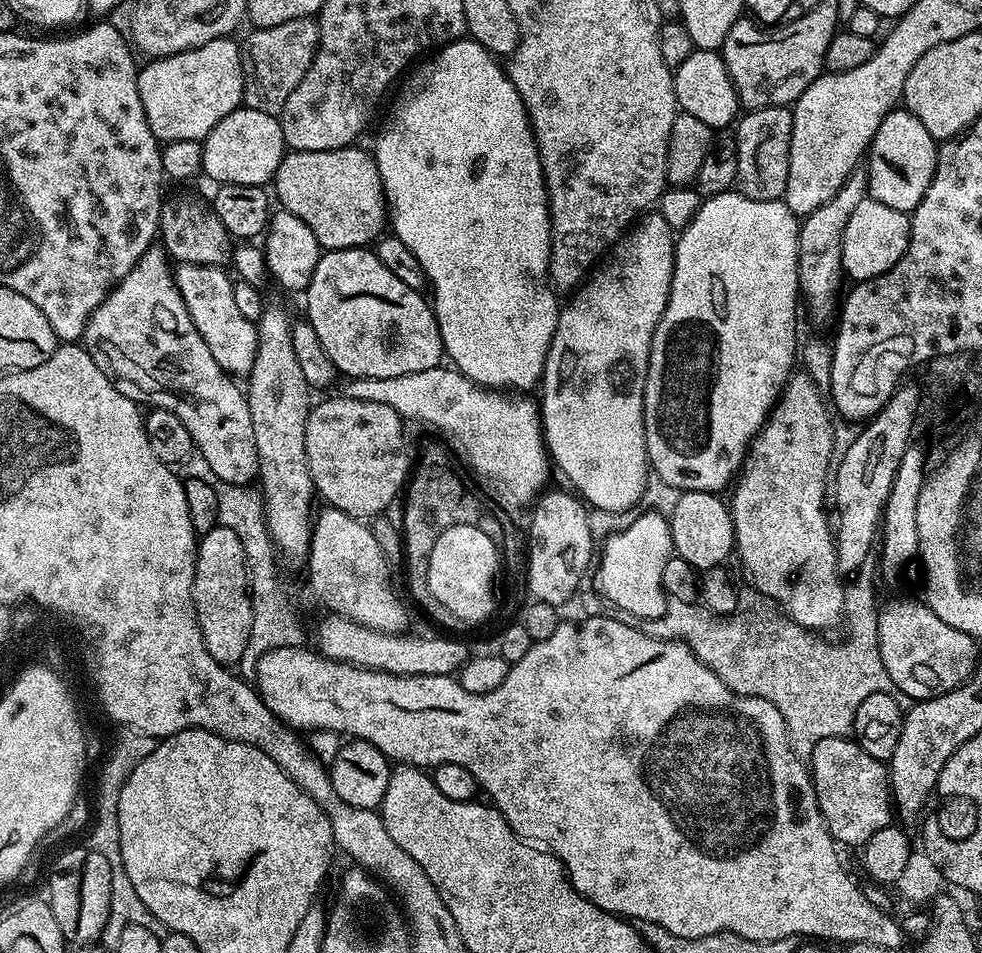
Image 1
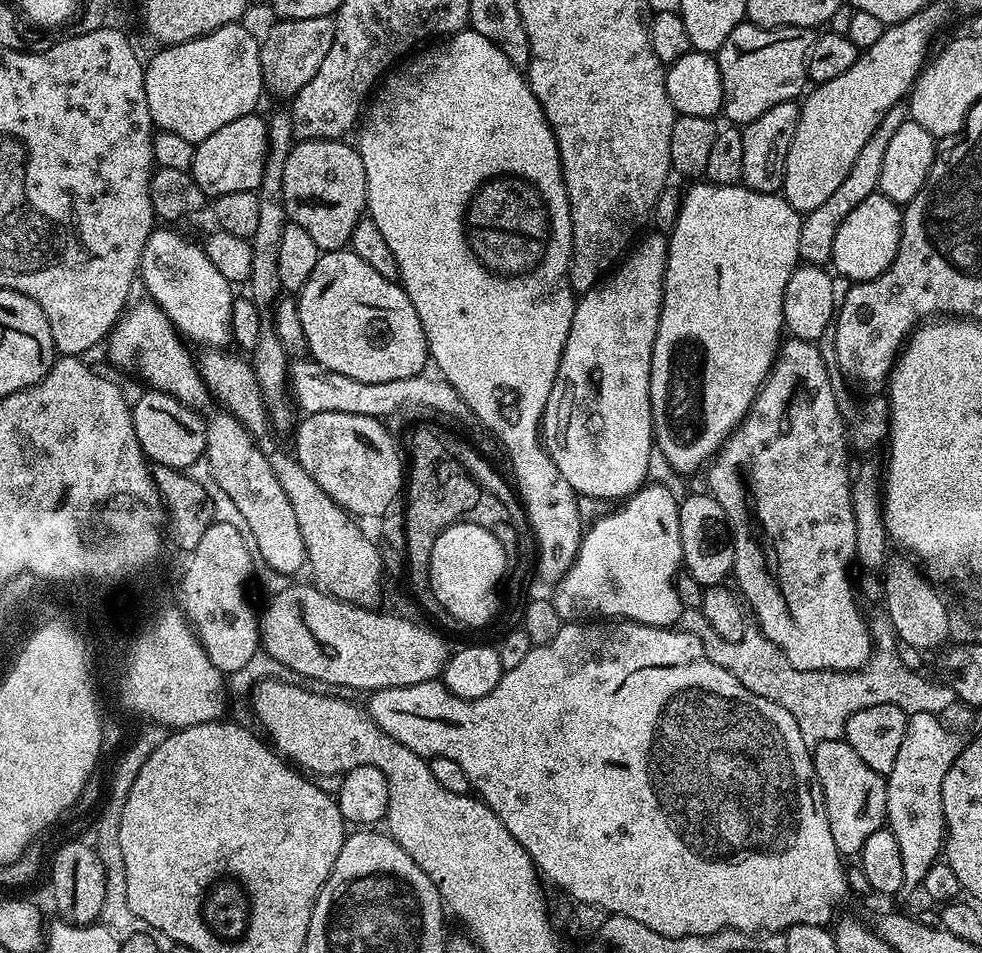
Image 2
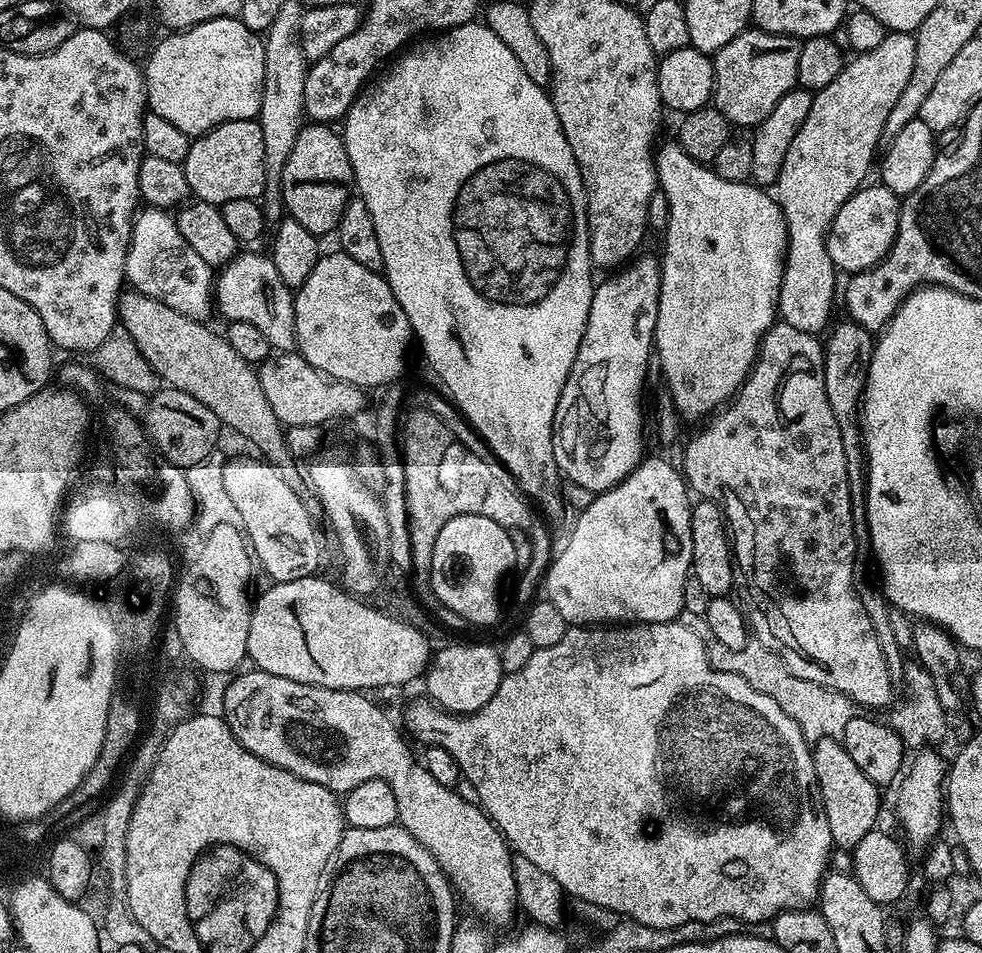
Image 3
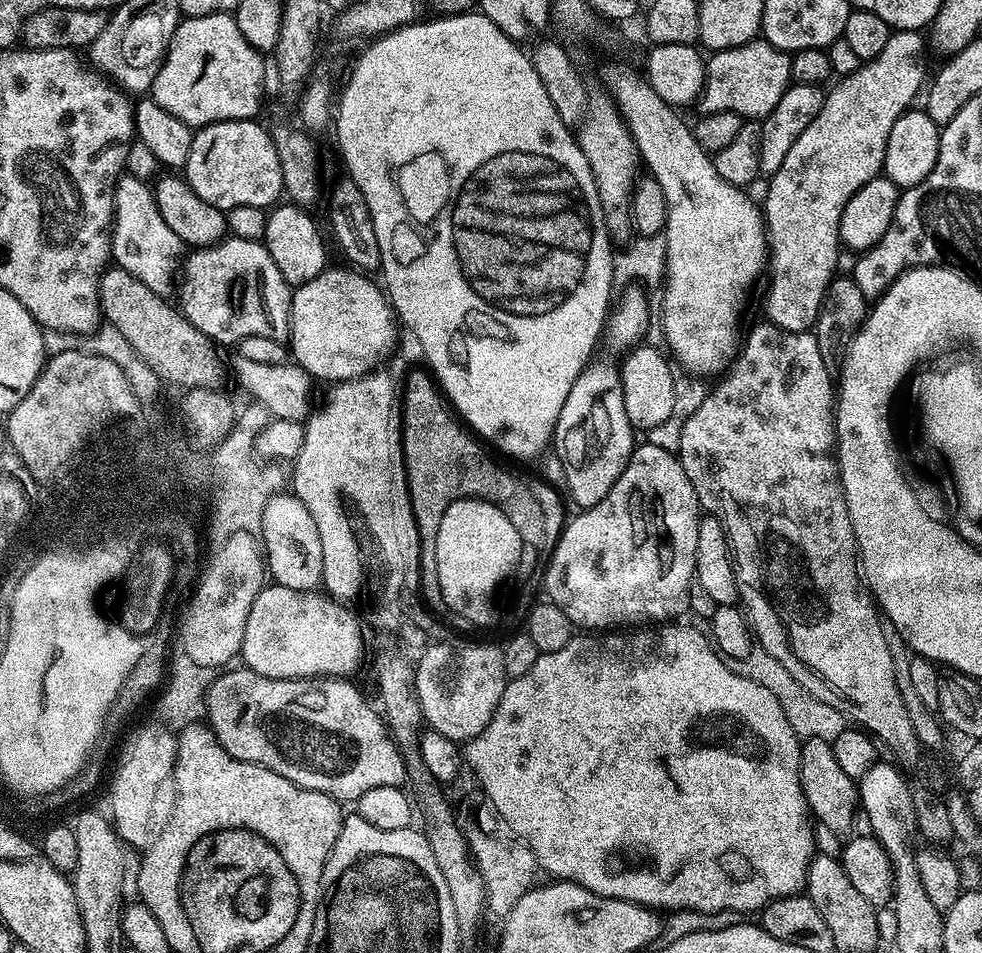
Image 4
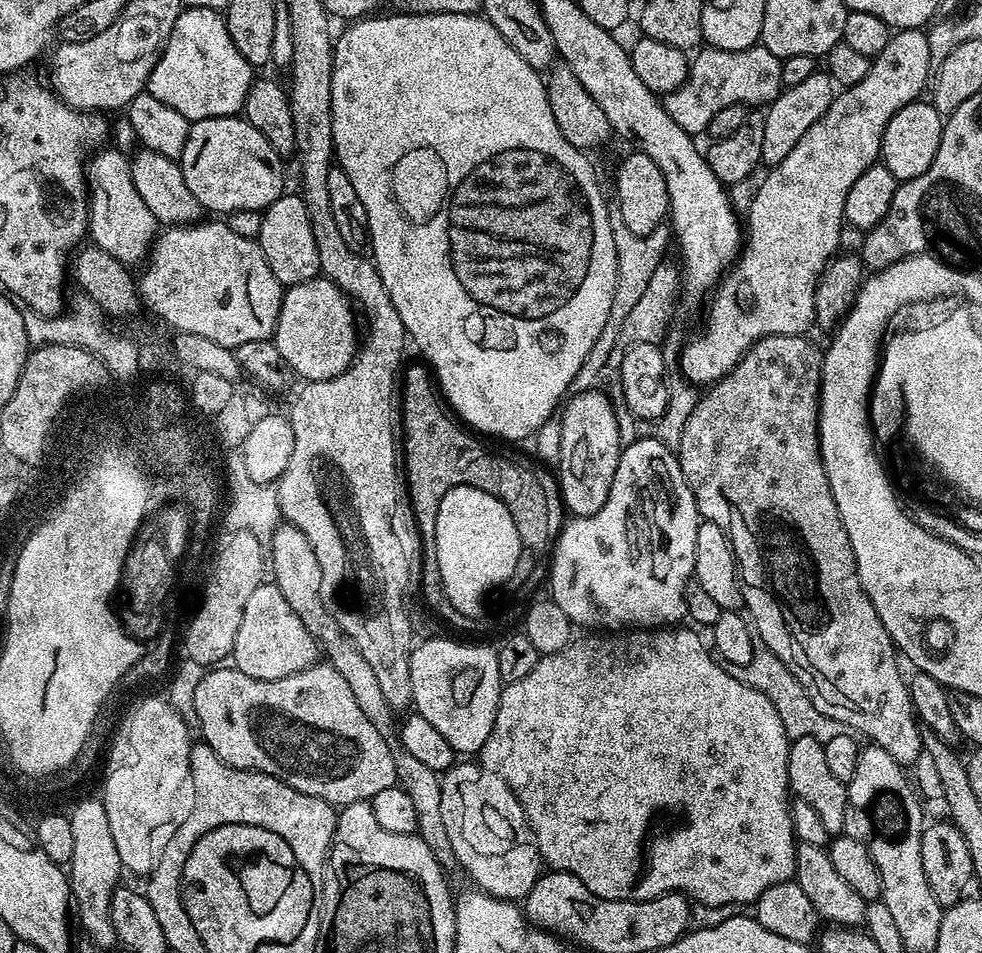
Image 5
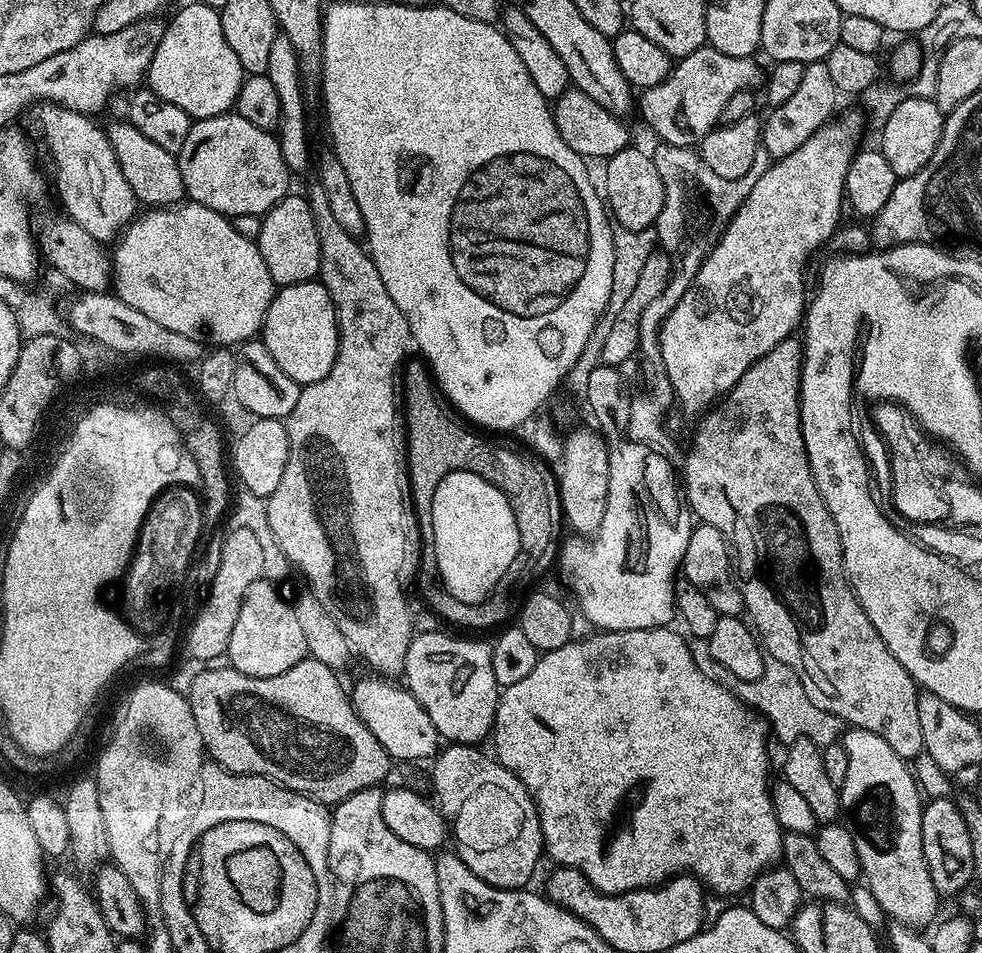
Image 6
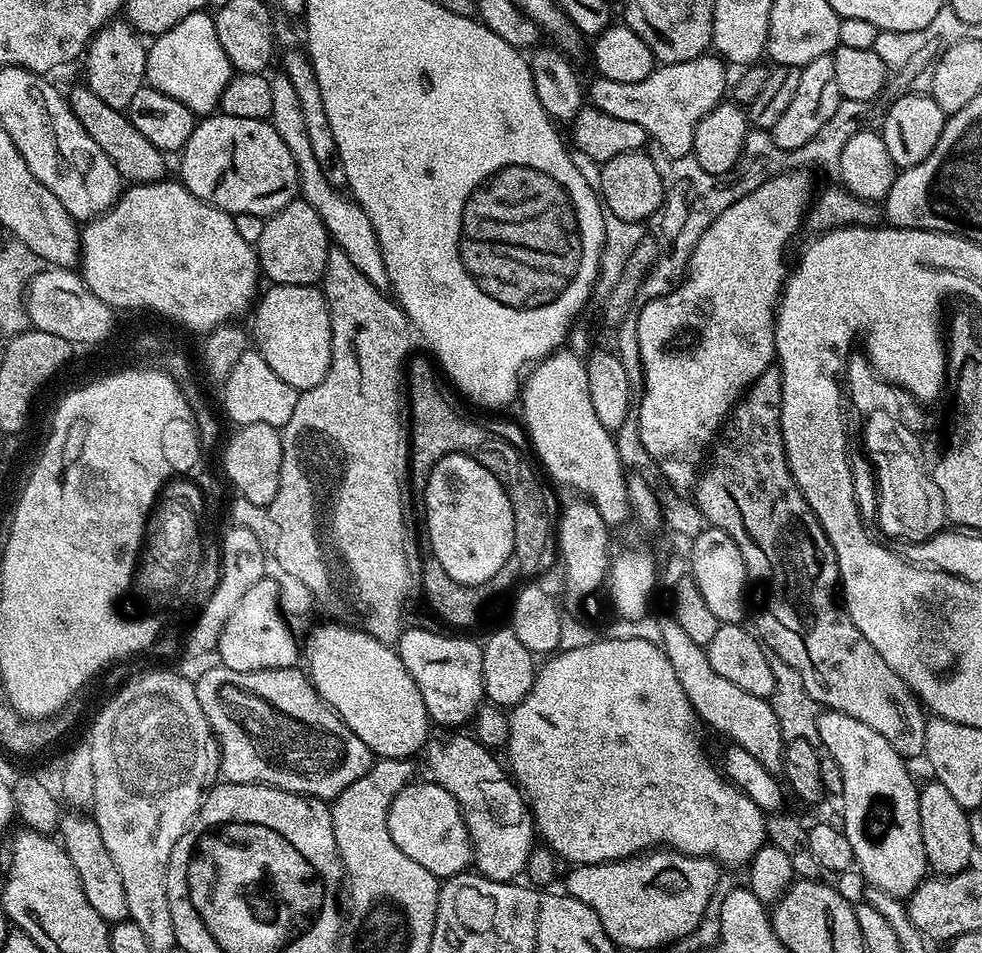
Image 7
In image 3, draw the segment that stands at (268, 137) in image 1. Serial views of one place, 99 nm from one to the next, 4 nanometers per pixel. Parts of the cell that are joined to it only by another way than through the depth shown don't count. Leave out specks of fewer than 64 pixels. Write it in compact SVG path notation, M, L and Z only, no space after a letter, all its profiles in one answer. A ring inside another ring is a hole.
M259 119L226 122L204 136L195 137L184 159L183 170L191 195L197 201L219 206L234 202L234 198L263 197L266 170Z

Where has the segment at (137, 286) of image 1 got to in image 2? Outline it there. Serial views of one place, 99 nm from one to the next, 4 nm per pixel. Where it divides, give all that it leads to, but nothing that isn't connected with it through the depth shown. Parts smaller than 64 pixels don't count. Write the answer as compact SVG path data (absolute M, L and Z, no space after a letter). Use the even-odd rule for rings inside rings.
M144 298L141 304L135 304L116 321L108 334L106 349L113 366L124 372L136 372L137 378L145 380L149 389L170 394L187 408L204 410L210 401L210 393L206 382L200 377L197 361L188 353L189 345L177 332L168 315L151 299ZM217 410L206 420L208 437L206 438L206 459L214 482L230 494L234 506L246 518L247 535L254 545L257 557L264 559L267 567L295 577L299 568L305 567L308 555L302 533L298 528L298 518L294 518L294 506L290 506L290 498L286 498L286 490L274 478L274 470L270 470L270 462L262 454L254 437L248 433L246 426L238 422L230 413Z

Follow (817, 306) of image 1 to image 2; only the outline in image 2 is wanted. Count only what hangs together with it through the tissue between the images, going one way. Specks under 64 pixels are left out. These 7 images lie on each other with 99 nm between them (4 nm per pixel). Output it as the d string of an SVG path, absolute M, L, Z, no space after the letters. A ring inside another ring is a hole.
M898 103L891 108L882 118L882 122L878 122L878 130L874 130L874 134L870 134L868 141L863 144L858 158L854 158L854 166L850 166L850 174L842 178L842 186L838 186L838 190L834 190L834 194L830 194L830 198L826 198L826 202L818 206L818 210L810 210L801 219L798 250L803 263L824 266L831 261L838 226L846 222L846 214L850 214L850 210L854 210L854 206L858 206L862 198L870 198L870 194L878 191L882 178L882 162L886 159L886 146L890 146L890 138L894 138L898 126L902 126L909 119L910 113L903 103Z

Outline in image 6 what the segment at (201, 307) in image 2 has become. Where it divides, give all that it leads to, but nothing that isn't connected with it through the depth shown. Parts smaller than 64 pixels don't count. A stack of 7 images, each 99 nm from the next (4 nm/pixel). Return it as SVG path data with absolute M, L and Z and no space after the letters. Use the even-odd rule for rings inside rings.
M41 103L40 132L48 143L48 152L52 155L52 168L56 171L56 192L64 203L67 219L78 222L86 234L94 234L101 242L112 242L132 223L138 212L138 201L134 190L130 188L126 177L122 174L122 166L118 164L115 150L111 148L108 136L103 127L95 124L95 119L89 118L83 112L75 112L63 108L61 104Z

